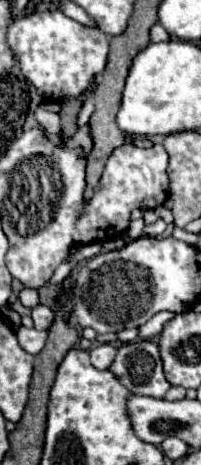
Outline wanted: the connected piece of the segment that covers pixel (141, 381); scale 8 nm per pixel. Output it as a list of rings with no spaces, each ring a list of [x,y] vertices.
[[[152,340],[124,344],[118,350],[110,372],[136,396],[164,398],[170,390],[170,384],[164,378],[158,344]]]

